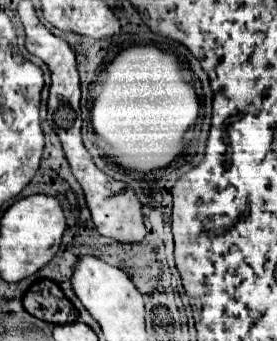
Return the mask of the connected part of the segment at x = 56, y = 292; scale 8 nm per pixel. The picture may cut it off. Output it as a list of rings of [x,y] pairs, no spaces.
[[[37,280],[23,296],[25,310],[51,324],[67,324],[77,318],[77,310],[65,298],[61,288],[51,280]]]

